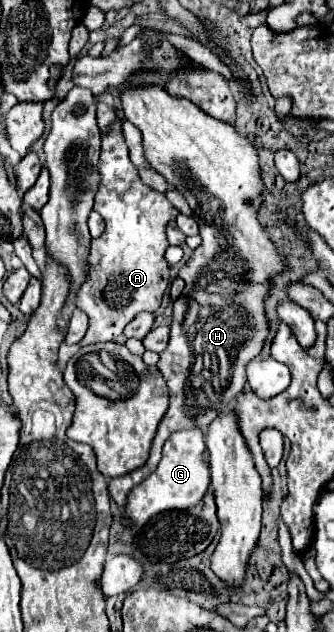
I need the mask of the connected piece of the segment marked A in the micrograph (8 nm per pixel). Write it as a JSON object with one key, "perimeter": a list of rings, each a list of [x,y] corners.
{"perimeter":[[[118,120],[112,124],[108,134],[102,134],[100,176],[102,180],[94,210],[104,218],[106,230],[102,236],[92,240],[88,256],[92,272],[76,298],[76,306],[90,318],[90,328],[80,340],[80,346],[116,340],[124,326],[140,312],[158,310],[170,282],[170,268],[164,260],[164,252],[168,248],[166,224],[178,216],[178,210],[164,194],[142,184],[138,170],[130,164]]]}

